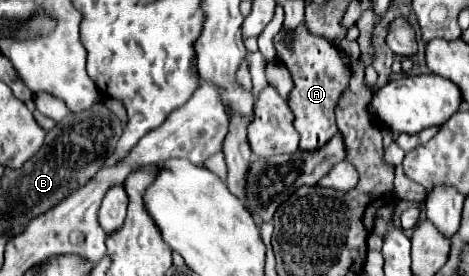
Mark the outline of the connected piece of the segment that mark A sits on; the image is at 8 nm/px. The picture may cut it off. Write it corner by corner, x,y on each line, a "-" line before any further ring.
281,28
279,34
273,38
273,44
275,44
275,50
277,50
277,58
287,66
291,78
293,78
293,90
287,98
287,104
295,116
295,122
293,126
297,128
297,132
301,134
301,142
299,142
299,148
305,150
305,152
315,152
315,148
321,148
325,146
339,130
337,130
337,124
335,124
335,108
345,92
345,88
349,86
349,66
343,62
339,50
329,44
329,40
325,40
323,36
313,36
309,30
303,28
295,28
295,30
287,30
287,28

